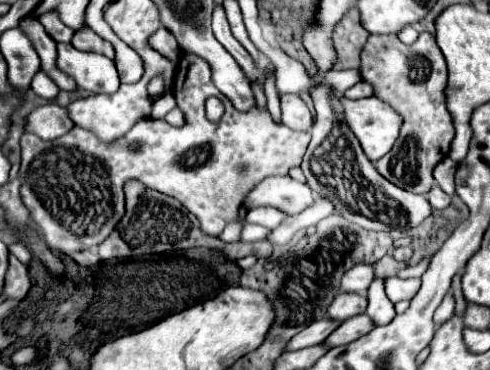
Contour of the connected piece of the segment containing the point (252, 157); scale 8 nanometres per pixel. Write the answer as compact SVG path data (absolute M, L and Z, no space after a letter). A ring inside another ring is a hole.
M184 52L180 56L180 66L174 84L174 96L178 100L178 108L186 114L186 126L174 128L164 120L140 120L136 122L122 140L112 144L104 144L100 140L92 140L92 132L84 128L72 128L68 134L52 140L42 142L36 134L26 132L22 136L22 166L20 166L20 180L22 180L22 202L28 206L34 222L42 228L46 236L46 244L52 250L60 250L62 254L72 256L78 250L86 250L90 246L98 246L106 240L106 236L116 228L120 218L124 216L124 184L132 178L140 182L148 182L150 188L174 196L180 200L192 214L198 216L200 226L206 234L220 236L228 222L238 220L238 210L248 196L248 192L268 176L284 176L290 168L300 166L302 156L308 148L311 135L308 132L297 132L285 125L272 122L270 114L260 108L252 108L250 112L238 112L228 98L224 98L212 82L212 72L208 62L196 54ZM216 96L224 104L224 114L218 122L206 118L204 102ZM138 142L140 152L132 152L130 146Z

